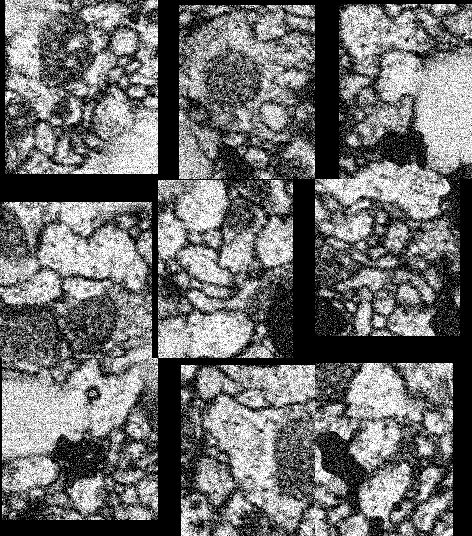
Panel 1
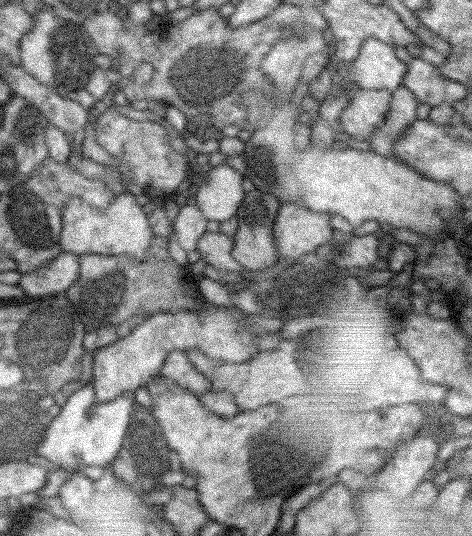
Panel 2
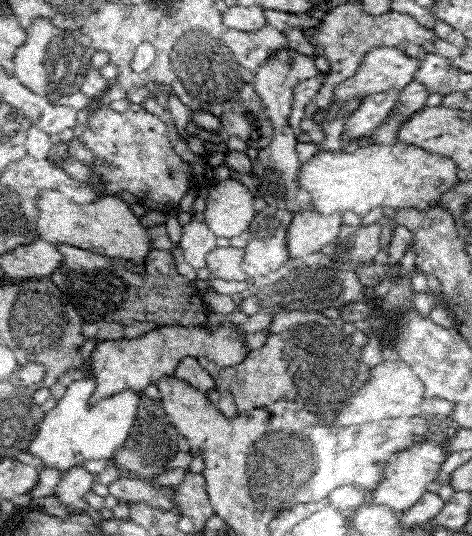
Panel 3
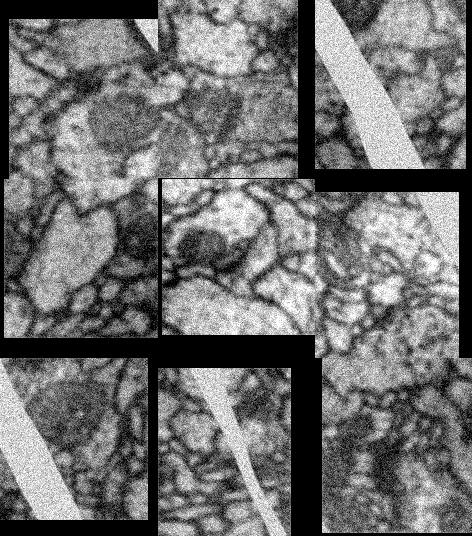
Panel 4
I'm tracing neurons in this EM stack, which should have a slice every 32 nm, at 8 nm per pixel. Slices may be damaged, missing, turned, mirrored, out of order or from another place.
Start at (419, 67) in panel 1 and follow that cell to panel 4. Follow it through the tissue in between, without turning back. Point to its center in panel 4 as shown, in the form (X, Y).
(196, 239)

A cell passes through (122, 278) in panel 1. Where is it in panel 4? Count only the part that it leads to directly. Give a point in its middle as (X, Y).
(224, 51)

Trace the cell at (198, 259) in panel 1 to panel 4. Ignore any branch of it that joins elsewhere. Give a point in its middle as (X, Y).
(197, 430)

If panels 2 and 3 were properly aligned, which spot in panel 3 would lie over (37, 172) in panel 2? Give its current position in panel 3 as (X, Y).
(13, 169)

